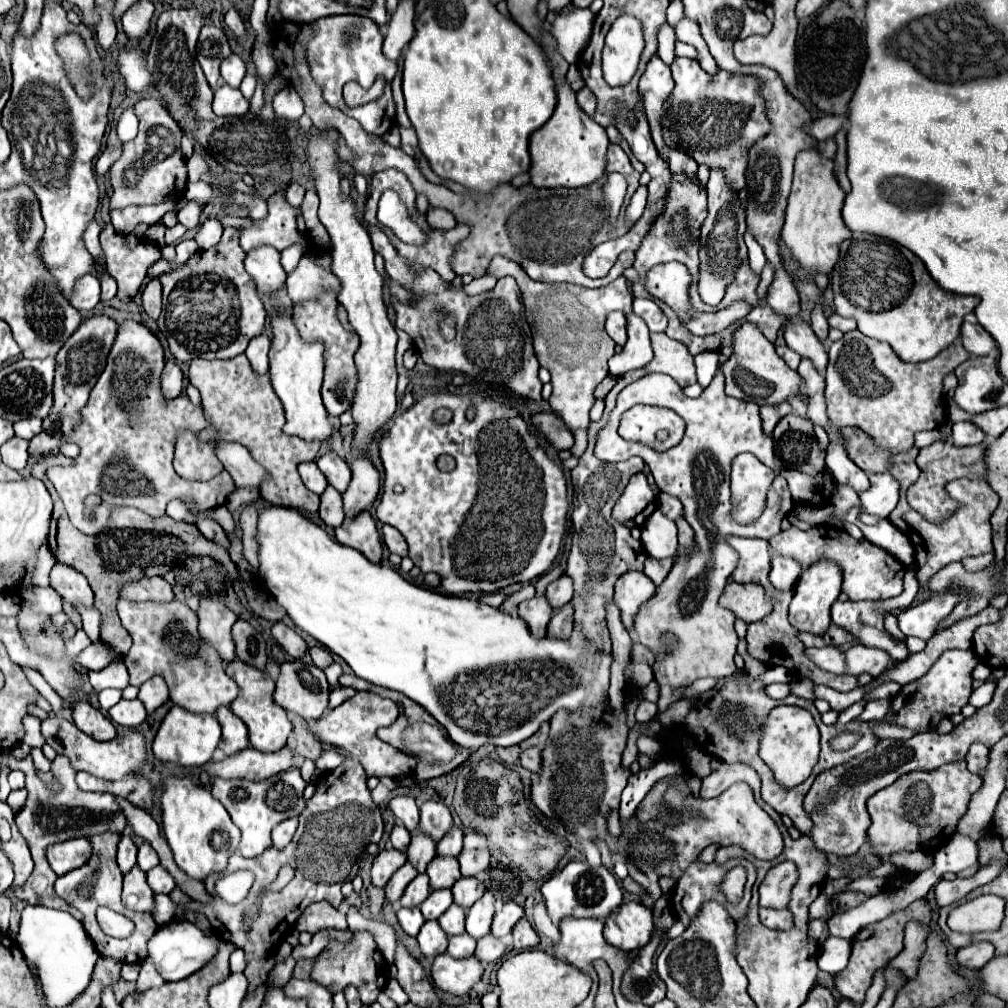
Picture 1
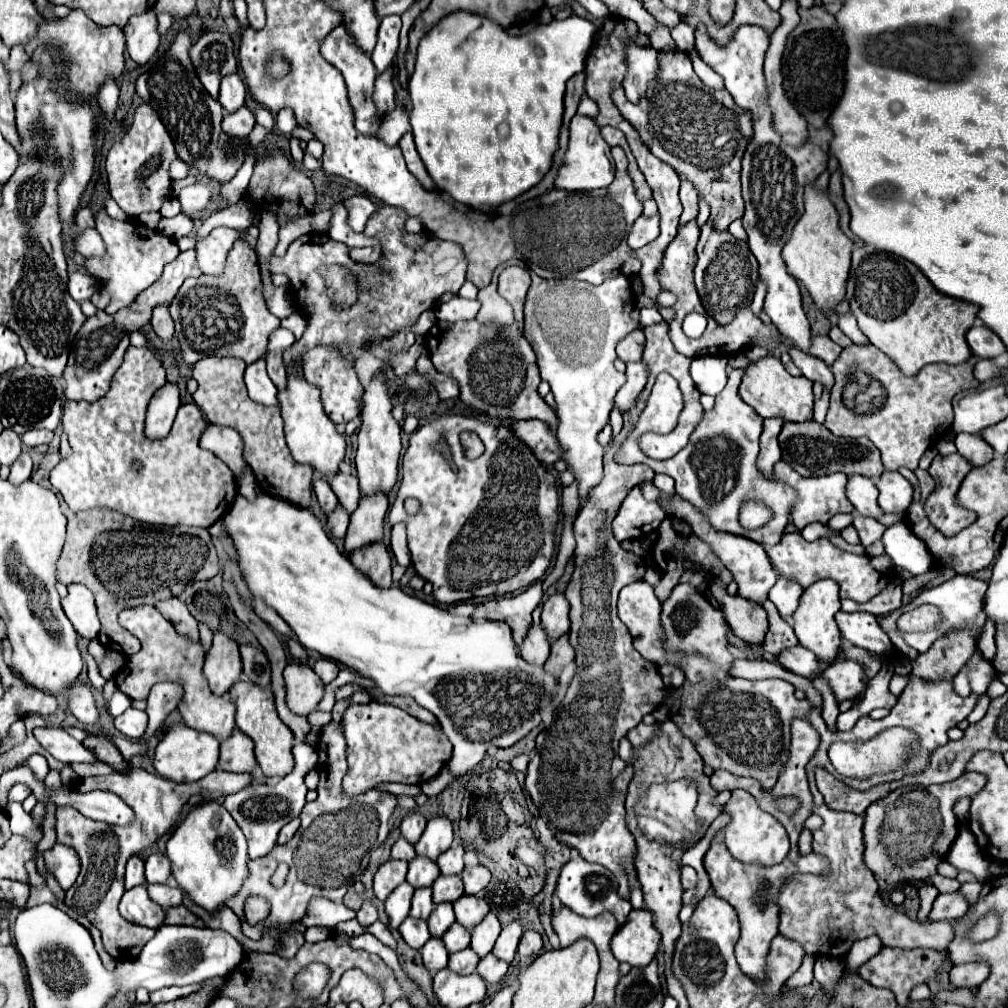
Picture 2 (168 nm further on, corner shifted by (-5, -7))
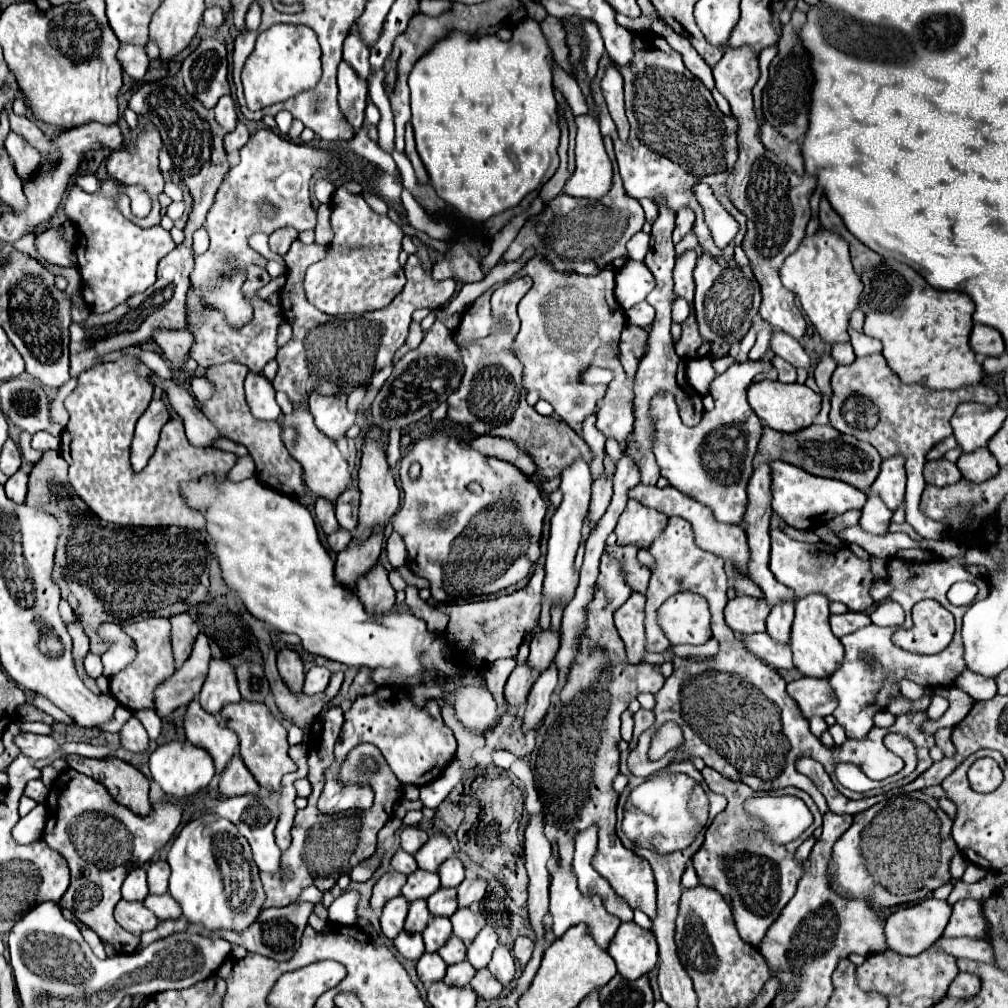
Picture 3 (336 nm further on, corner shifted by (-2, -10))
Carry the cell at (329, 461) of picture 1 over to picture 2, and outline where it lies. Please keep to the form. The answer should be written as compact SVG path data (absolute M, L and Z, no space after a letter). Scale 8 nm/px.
M336 473L336 477L328 479L332 491L336 493L340 505L352 513L358 507L358 499L360 499L360 489L358 489L358 477L354 475L346 475L346 473Z

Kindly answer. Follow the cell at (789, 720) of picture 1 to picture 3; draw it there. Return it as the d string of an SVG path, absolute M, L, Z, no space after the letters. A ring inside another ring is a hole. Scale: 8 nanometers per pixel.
M707 766L701 770L701 774L703 774L705 784L709 786L709 790L713 790L715 794L723 794L727 798L727 808L707 828L705 842L693 856L695 870L699 874L701 884L715 888L729 902L739 936L747 944L759 946L767 928L777 920L777 916L781 914L785 904L795 894L797 882L803 876L803 866L795 862L793 854L813 834L813 830L817 826L821 826L821 814L819 814L815 802L811 800L811 796L805 794L803 790L797 790L797 788L781 790L781 794L793 794L797 798L803 798L803 802L815 816L815 824L809 826L797 840L793 840L785 846L777 846L777 844L765 840L765 836L757 832L757 824L751 818L747 818L747 814L743 810L743 802L749 796L749 786L729 780L729 778L721 776L717 770L707 768ZM741 834L747 834L747 840L741 840Z

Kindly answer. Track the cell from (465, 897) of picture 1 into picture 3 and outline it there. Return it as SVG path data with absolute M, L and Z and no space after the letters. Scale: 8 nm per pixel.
M459 908L451 916L451 922L453 922L453 934L459 936L467 946L485 926L485 918L475 908Z

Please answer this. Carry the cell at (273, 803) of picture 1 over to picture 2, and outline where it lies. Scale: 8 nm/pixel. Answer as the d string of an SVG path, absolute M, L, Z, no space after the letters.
M294 745L292 747L292 755L294 755L294 769L292 773L288 773L278 787L272 785L260 785L260 783L252 783L248 787L244 787L240 793L228 795L224 799L224 807L228 809L228 813L234 817L234 821L238 823L238 827L242 829L242 833L248 839L248 855L250 859L258 859L264 857L272 851L272 847L276 845L276 837L278 831L292 819L296 819L302 811L302 807L306 805L306 785L304 785L304 777L308 771L312 771L318 763L318 753L312 745Z

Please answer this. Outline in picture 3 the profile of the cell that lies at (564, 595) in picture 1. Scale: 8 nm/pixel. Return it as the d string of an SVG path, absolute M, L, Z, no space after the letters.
M537 630L531 640L531 654L529 654L529 668L533 668L533 674L545 672L555 654L559 650L559 632L553 630Z

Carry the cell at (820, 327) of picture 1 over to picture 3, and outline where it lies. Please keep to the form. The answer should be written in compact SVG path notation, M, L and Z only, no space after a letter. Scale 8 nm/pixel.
M823 356L821 362L819 362L817 368L815 368L815 382L817 382L821 394L823 394L823 396L829 396L829 398L831 398L831 394L833 394L829 380L831 380L831 374L833 374L835 368L837 368L837 364L835 364L835 360L833 360L831 356Z

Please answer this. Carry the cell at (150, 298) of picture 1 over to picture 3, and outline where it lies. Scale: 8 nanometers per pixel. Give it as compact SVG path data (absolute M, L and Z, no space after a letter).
M159 330L155 334L155 344L163 350L165 358L171 362L171 368L181 370L189 356L189 348L193 346L193 334L189 330L181 330L181 332Z

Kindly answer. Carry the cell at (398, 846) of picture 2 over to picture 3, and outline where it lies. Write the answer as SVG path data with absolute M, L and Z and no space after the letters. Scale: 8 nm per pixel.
M397 850L397 854L393 856L393 860L391 860L391 866L397 870L397 872L401 872L401 874L413 874L415 870L417 870L417 862L415 862L415 858L411 856L411 854L407 854L407 852L403 852L403 850Z

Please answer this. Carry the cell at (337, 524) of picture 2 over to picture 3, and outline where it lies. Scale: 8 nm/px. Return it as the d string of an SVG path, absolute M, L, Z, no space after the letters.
M339 528L339 530L333 532L331 536L327 536L327 544L329 544L329 548L335 550L335 552L345 550L351 540L353 540L353 536L351 536L347 530L343 530L343 528Z

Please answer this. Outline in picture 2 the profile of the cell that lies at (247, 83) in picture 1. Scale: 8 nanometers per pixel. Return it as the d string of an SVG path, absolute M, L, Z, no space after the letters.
M256 105L256 107L254 107L254 117L256 117L256 123L264 125L266 129L272 129L274 117L272 117L272 113L268 113L268 109L264 109L262 105Z

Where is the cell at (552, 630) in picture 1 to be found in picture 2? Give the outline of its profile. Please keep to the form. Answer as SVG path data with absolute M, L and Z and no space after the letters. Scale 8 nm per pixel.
M564 633L556 641L552 641L552 645L550 645L550 657L544 663L544 669L550 671L554 677L558 677L560 671L562 671L562 667L566 663L570 663L572 659L574 659L574 651L572 651L572 645L570 645L570 637L568 637L568 633Z

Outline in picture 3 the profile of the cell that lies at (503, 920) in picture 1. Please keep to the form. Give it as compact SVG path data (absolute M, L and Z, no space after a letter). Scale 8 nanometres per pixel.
M499 944L497 950L493 952L493 958L487 968L503 986L509 986L511 980L515 978L515 958L513 958L511 950L507 946Z

